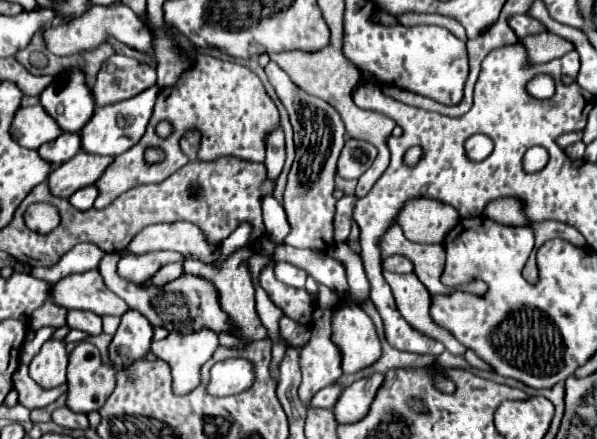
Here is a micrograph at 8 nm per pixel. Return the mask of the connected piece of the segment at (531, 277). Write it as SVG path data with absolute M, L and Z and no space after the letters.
M535 252L529 256L529 260L527 260L525 268L523 268L523 278L527 282L531 282L531 284L535 284L537 278L539 278L539 270L537 270L537 264L535 264Z

